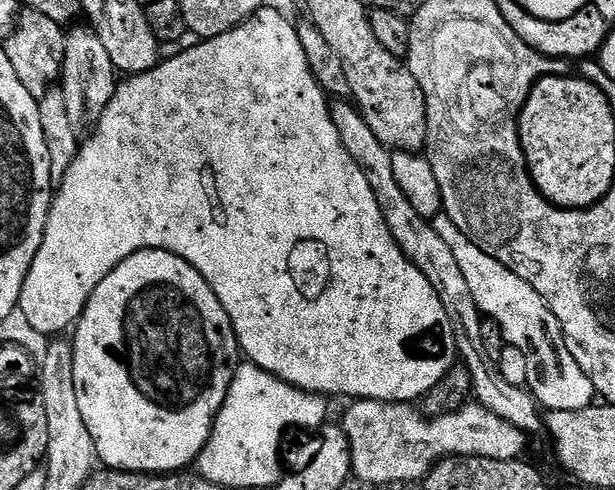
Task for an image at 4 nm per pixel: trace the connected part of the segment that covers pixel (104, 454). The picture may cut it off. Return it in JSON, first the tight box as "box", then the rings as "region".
{"box":[73,251,241,473],"region":[[[135,251],[125,261],[121,261],[95,287],[95,292],[83,306],[83,313],[78,323],[74,324],[73,332],[73,385],[77,389],[77,405],[81,409],[81,418],[85,420],[85,429],[89,429],[89,437],[93,437],[95,454],[104,468],[112,471],[138,471],[140,473],[179,473],[198,460],[199,454],[209,437],[215,418],[223,408],[225,397],[229,393],[229,385],[235,376],[235,368],[241,359],[239,342],[231,324],[229,313],[217,301],[217,293],[181,257],[168,251]]]}

